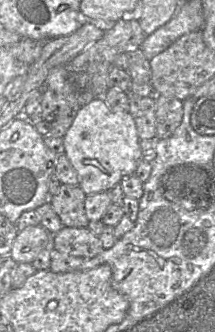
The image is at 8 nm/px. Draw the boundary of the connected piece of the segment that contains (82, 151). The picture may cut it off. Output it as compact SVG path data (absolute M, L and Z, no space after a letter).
M103 98L82 106L63 137L64 154L78 175L85 195L109 192L123 178L135 175L141 160L140 138L131 114L110 107Z

